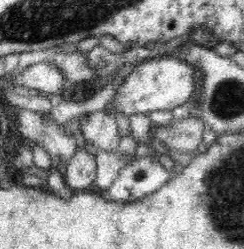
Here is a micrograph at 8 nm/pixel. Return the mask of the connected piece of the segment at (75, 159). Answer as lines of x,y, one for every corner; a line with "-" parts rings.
77,150
60,168
63,180
69,189
81,192
86,188
93,188
96,179
96,162
95,157
87,150

